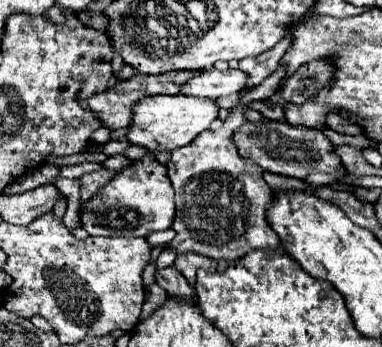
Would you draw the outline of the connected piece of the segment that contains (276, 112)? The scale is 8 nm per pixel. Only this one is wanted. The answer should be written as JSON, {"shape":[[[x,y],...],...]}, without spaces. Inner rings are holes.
{"shape":[[[257,100],[257,102],[249,102],[249,108],[253,108],[253,110],[257,110],[261,116],[265,116],[265,118],[269,118],[269,120],[277,120],[279,122],[279,118],[283,116],[283,108],[279,106],[265,106],[265,102],[261,102],[261,100]]]}

